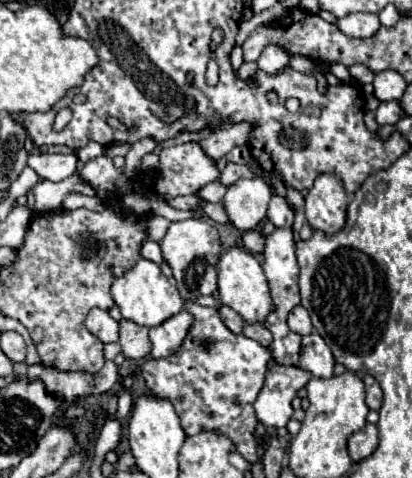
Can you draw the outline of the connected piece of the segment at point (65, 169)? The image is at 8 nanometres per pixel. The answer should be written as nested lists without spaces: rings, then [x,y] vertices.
[[[30,154],[28,166],[42,178],[50,182],[60,182],[76,174],[78,158],[74,154]]]

